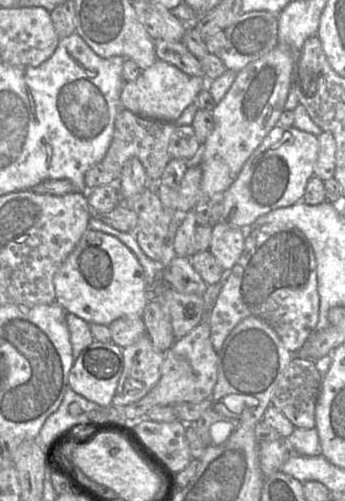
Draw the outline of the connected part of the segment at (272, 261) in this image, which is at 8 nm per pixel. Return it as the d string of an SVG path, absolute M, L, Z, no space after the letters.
M282 222L246 231L242 254L227 274L210 313L213 348L219 352L235 326L249 316L257 316L277 333L286 349L295 354L315 332L319 306L316 258L304 233Z

